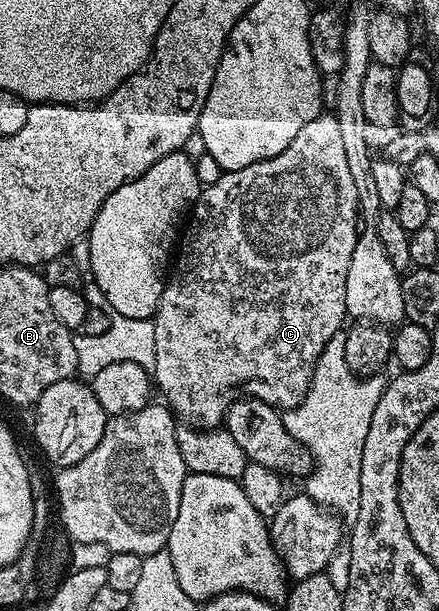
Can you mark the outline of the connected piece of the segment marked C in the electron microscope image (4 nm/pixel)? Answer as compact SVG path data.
M320 114L313 117L309 122L305 122L305 126L301 126L297 138L293 138L293 142L289 142L289 146L285 146L285 150L281 150L281 154L277 154L268 160L261 162L253 162L253 166L245 166L241 170L233 170L232 172L223 172L212 182L211 185L204 187L199 194L199 201L195 204L191 225L187 228L187 233L182 233L181 243L177 248L177 259L173 264L173 275L164 283L163 293L161 294L161 302L157 306L155 315L155 367L153 369L153 384L156 389L163 391L162 399L169 405L172 413L180 421L186 422L188 425L194 426L200 430L210 430L220 427L224 423L229 406L240 398L254 398L264 400L266 404L271 405L276 410L286 410L295 408L303 401L305 394L311 385L313 378L313 370L315 364L321 358L321 354L325 350L327 343L333 337L340 335L341 329L344 327L343 320L348 319L347 307L345 306L345 278L349 274L349 262L353 262L353 246L355 245L355 224L361 219L359 215L359 199L357 198L357 186L353 182L353 173L349 171L349 161L345 159L345 138L341 138L341 126L339 125L339 117L335 114Z

